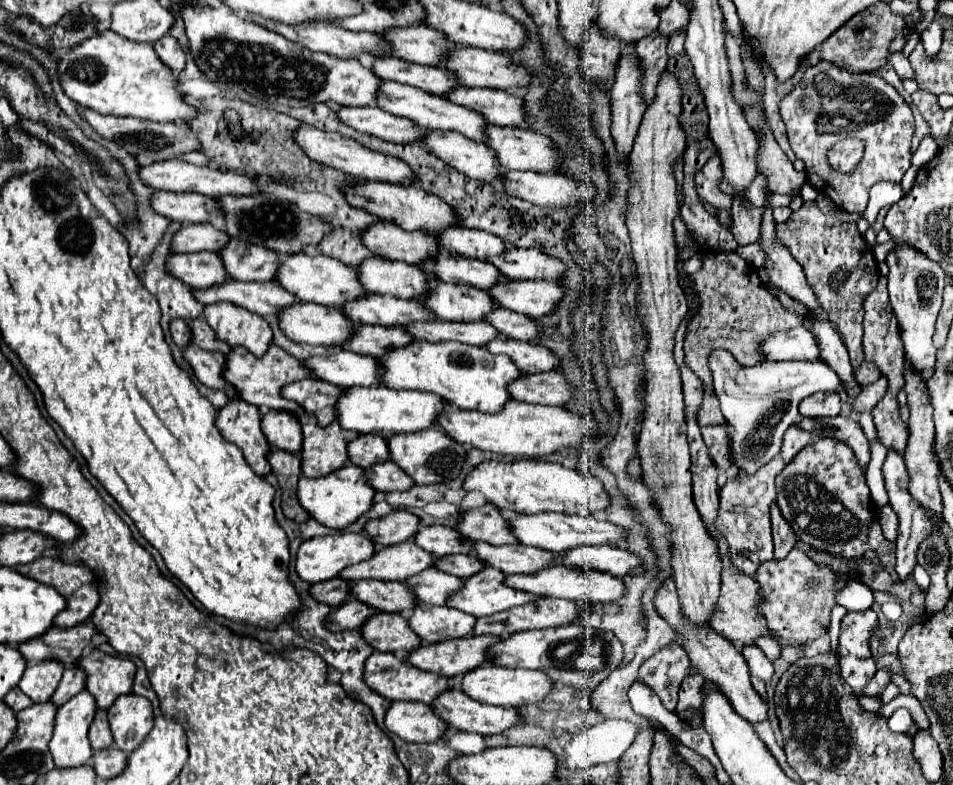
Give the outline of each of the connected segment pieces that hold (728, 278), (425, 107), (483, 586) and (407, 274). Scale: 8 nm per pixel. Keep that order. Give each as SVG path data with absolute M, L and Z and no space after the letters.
M705 252L703 268L695 274L689 274L689 280L701 298L701 310L691 318L685 338L685 362L701 380L705 392L703 402L697 410L697 422L701 426L725 424L717 396L713 392L709 368L705 368L705 354L711 354L713 350L727 350L743 366L763 362L763 358L757 354L759 342L777 330L791 330L795 326L801 326L805 320L785 310L779 298L769 292L767 286L763 286L757 268L745 262L737 252Z
M383 82L381 84L381 90L377 92L377 106L395 114L395 116L401 116L401 118L409 118L415 126L421 126L421 130L427 130L427 128L437 128L437 130L455 130L455 132L461 132L463 136L475 140L475 142L483 142L485 140L485 134L483 134L483 128L487 126L485 118L465 106L459 106L459 104L453 104L449 100L445 100L443 96L437 96L437 94L429 94L425 90L417 90L413 86L405 86L405 84L397 84L397 82Z
M485 566L485 570L473 574L473 578L467 578L461 590L457 590L457 594L449 596L447 606L467 612L471 616L487 616L521 604L529 604L539 598L529 592L509 590L509 586L505 586L503 580L505 574L501 570Z
M381 256L367 258L357 266L357 276L365 290L375 294L391 294L397 298L417 298L425 290L433 288L427 282L427 274L419 266L405 262L389 262Z

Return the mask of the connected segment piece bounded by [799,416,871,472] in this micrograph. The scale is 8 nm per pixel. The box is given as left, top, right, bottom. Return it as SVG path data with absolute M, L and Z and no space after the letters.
M835 416L835 418L801 418L801 430L813 434L815 438L837 438L853 448L861 468L867 472L871 452L869 442L861 430L861 424L849 416Z

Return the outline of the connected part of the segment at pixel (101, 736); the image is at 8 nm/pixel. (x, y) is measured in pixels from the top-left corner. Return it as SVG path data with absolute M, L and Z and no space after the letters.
M97 710L95 720L91 724L91 730L89 730L89 740L91 740L91 748L95 752L113 746L113 734L109 730L109 722L107 722L107 712L105 710Z

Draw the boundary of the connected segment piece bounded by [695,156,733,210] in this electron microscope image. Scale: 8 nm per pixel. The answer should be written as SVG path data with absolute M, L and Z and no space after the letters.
M713 156L701 170L695 172L695 188L697 188L699 198L709 202L717 210L731 210L733 198L719 190L721 178L723 178L721 160L719 160L719 156Z

